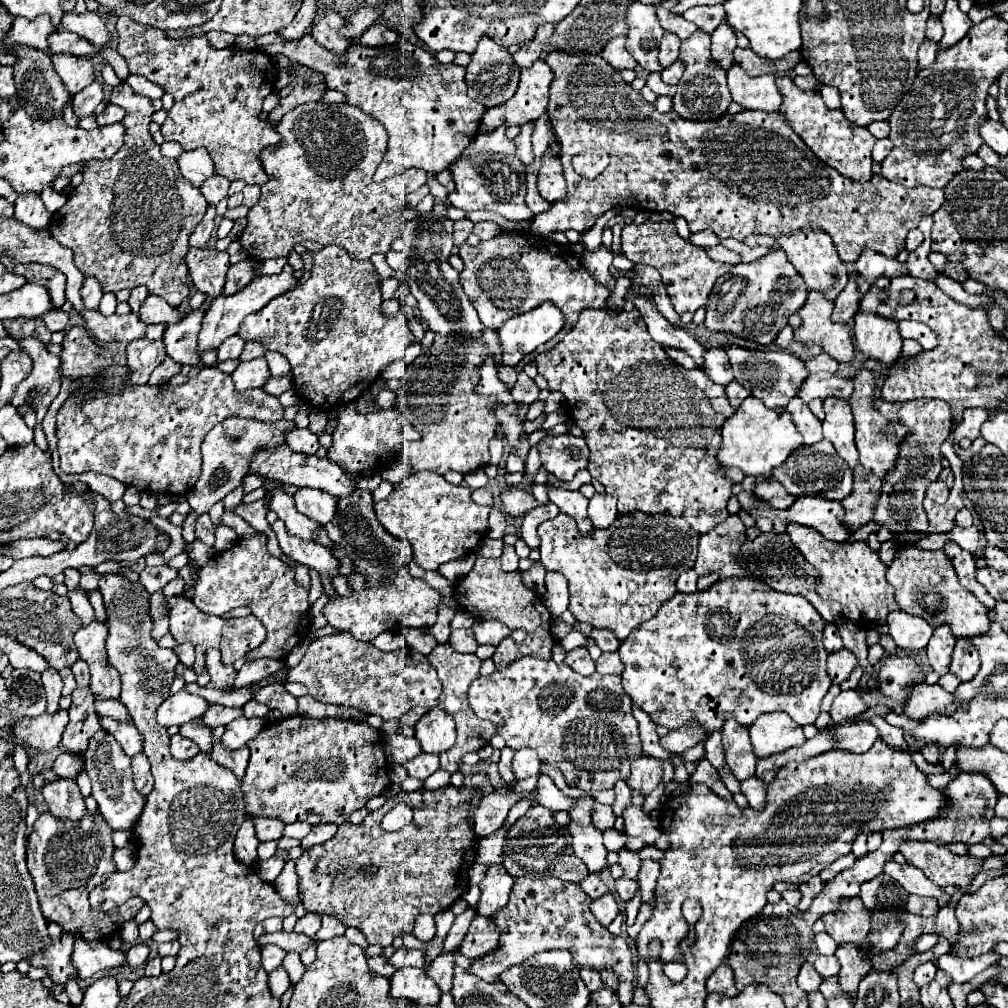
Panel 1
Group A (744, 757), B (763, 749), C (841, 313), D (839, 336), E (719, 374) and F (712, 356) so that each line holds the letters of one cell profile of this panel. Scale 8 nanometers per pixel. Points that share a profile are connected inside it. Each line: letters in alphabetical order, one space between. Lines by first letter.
A
B
C
D
E F

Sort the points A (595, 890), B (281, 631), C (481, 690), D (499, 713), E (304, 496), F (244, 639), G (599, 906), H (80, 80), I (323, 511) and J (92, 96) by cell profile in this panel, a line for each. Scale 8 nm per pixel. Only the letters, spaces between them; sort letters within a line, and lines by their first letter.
A
B
C D
E I
F
G
H
J

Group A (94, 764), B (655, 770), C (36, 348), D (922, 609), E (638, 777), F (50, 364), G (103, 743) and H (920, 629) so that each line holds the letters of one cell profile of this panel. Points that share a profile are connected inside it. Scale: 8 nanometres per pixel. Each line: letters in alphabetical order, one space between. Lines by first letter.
A G
B E
C F
D
H

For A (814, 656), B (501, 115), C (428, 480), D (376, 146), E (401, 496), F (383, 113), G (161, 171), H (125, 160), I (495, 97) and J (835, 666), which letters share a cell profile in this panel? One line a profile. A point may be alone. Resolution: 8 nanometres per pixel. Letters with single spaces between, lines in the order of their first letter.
A
B
C E
D
F
G H
I
J

